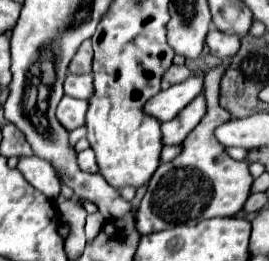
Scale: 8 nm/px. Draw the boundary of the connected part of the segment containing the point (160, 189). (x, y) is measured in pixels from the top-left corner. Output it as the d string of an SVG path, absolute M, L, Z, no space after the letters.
M225 64L209 70L209 74L205 76L205 118L201 118L195 130L189 132L189 136L183 140L179 156L175 156L167 164L161 164L151 176L147 192L137 210L137 230L141 234L167 230L177 224L197 224L209 218L231 218L243 210L253 184L249 164L229 158L225 146L221 146L213 136L217 126L233 118L219 104L219 80L223 72Z

